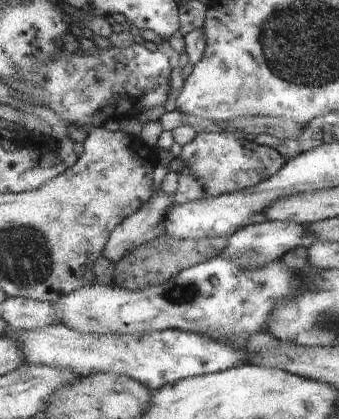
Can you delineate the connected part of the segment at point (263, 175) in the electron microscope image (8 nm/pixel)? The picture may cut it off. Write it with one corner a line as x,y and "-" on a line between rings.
227,130
196,133
193,141
182,146
178,158
181,167
177,172
178,188
173,195
175,204
251,188
268,177
275,176
287,163
287,159
278,150
246,140
240,131

